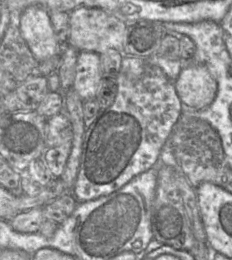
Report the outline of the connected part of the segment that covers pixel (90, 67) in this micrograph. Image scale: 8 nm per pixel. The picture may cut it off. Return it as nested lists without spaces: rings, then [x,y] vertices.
[[[79,52],[72,88],[87,101],[96,97],[101,81],[100,55],[94,52]]]

